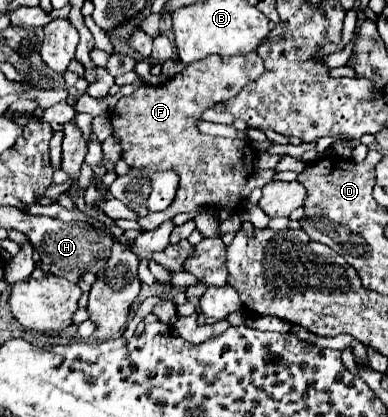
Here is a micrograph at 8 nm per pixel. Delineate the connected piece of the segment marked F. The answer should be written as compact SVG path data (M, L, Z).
M259 54L211 56L185 66L183 72L159 86L143 84L131 96L119 98L111 112L111 124L113 138L121 144L121 158L127 166L139 170L173 170L179 176L175 202L167 210L139 217L137 222L141 228L157 228L179 212L195 212L203 206L215 206L225 212L241 208L241 190L255 170L255 150L249 148L247 138L227 140L205 136L197 130L195 122L205 108L233 98L245 84L257 80L263 72Z

